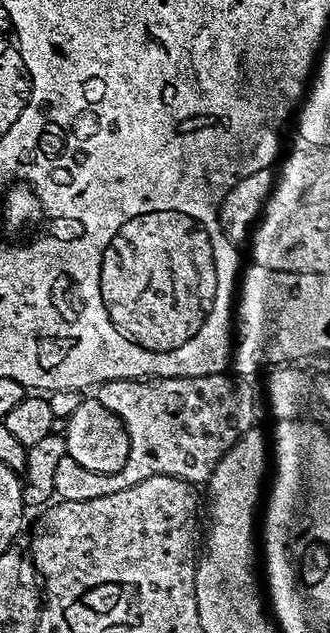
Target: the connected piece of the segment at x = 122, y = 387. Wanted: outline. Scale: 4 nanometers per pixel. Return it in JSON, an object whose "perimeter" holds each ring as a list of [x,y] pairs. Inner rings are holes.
{"perimeter":[[[218,372],[208,376],[149,376],[137,380],[107,380],[98,385],[97,399],[105,410],[109,410],[125,426],[129,436],[129,458],[125,458],[125,466],[121,470],[109,474],[97,474],[93,470],[85,470],[73,462],[73,458],[65,455],[57,462],[57,470],[53,473],[53,490],[60,501],[89,502],[93,498],[105,498],[105,494],[117,494],[117,490],[125,490],[129,486],[137,486],[137,482],[145,482],[145,478],[154,476],[176,476],[188,480],[190,484],[203,486],[210,481],[217,462],[238,441],[245,430],[252,427],[257,413],[257,404],[247,393],[243,384],[238,384],[231,374]]]}

